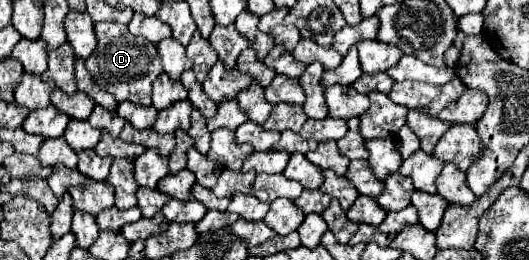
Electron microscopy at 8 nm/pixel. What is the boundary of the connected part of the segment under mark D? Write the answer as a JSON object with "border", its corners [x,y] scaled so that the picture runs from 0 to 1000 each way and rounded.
{"border":[[[193,81],[193,88],[181,88],[178,104],[181,104],[181,142],[185,142],[185,181],[163,227],[163,258],[170,288],[178,296],[178,319],[189,342],[212,358],[223,388],[246,381],[250,396],[280,412],[284,365],[287,365],[287,319],[310,273],[295,173],[272,142],[253,142],[242,119],[242,104],[227,88]]]}

